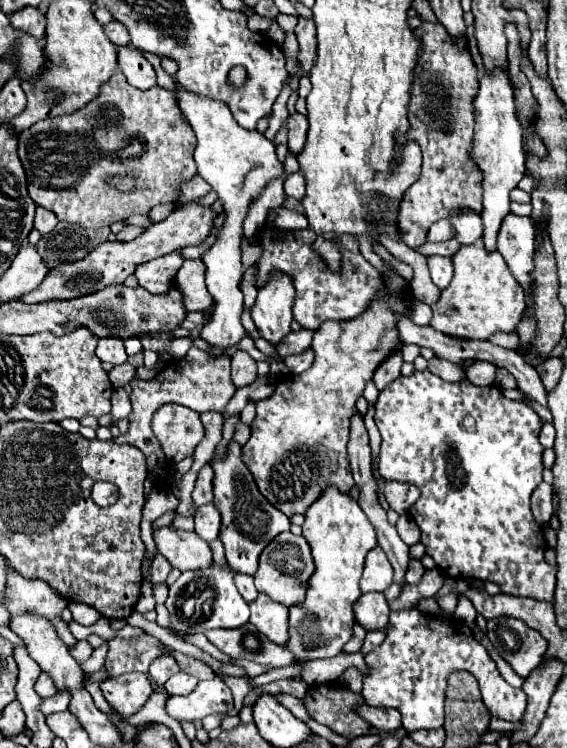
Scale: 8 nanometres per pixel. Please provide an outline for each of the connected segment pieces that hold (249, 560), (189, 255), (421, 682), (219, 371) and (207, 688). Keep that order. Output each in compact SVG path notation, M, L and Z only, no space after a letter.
M232 440L226 458L214 462L212 466L214 468L214 504L222 514L220 540L226 548L228 566L234 572L254 576L262 550L268 546L268 542L274 536L290 530L290 520L258 492L250 470L242 462L240 452L242 452L242 446L238 446Z
M210 236L210 238L206 238L200 246L188 246L188 248L182 248L180 254L184 254L184 260L202 258L202 254L208 250L208 246L212 246L212 242L214 242L214 238Z
M416 608L390 612L386 640L378 650L364 656L368 674L364 676L362 696L366 704L376 708L396 708L402 714L406 732L436 730L444 726L444 698L448 676L466 670L476 676L490 716L518 722L526 710L526 694L512 688L498 672L486 648L474 638L474 632L456 618L424 614Z
M192 346L188 350L188 356L184 356L182 360L176 360L176 362L168 362L152 380L132 378L132 382L130 382L130 386L132 386L132 392L130 392L132 412L128 416L130 430L128 430L128 434L120 436L118 442L120 444L132 444L138 450L142 450L144 456L146 456L146 462L148 462L148 470L152 470L154 478L164 482L168 478L168 462L164 458L164 452L162 452L152 428L150 428L150 420L152 420L154 412L162 404L172 402L172 404L195 407L195 411L199 413L208 411L221 413L228 404L228 400L232 398L232 394L236 392L230 374L231 366L228 356L210 358L206 352Z
M222 678L198 682L196 690L188 696L170 696L166 710L176 720L202 720L208 714L222 714L232 710L232 692Z

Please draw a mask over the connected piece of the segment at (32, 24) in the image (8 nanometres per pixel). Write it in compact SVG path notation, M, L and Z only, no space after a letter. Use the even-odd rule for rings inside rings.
M28 6L24 10L18 10L10 16L10 22L14 28L32 34L36 40L42 40L46 36L46 16L38 8Z

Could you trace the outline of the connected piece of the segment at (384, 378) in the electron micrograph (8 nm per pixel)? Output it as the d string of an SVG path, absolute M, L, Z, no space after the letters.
M394 352L388 360L384 360L378 370L374 372L374 384L378 388L378 392L382 392L388 382L394 382L396 378L400 378L400 366L402 366L402 354Z

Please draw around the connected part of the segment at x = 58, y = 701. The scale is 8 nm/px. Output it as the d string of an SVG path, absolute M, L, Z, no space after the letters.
M60 690L56 696L42 700L40 710L42 710L44 714L52 714L52 712L64 712L64 710L68 710L68 702L70 702L70 694L68 694L66 690Z

